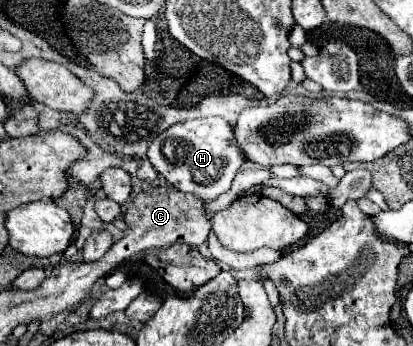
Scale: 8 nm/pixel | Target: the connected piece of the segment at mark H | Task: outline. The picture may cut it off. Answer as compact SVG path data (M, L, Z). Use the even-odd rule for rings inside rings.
M222 118L186 120L166 128L150 142L148 160L174 188L200 194L206 202L228 192L238 168L246 162L232 142L232 126Z

